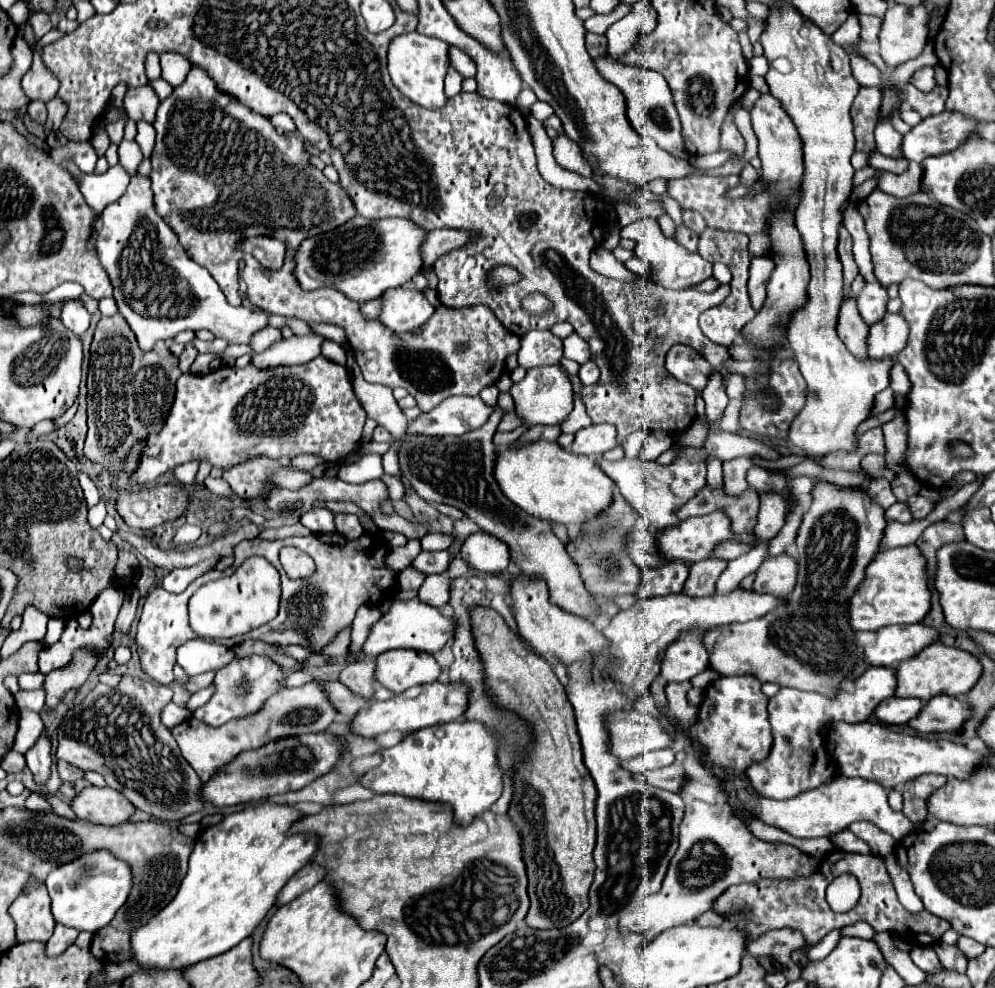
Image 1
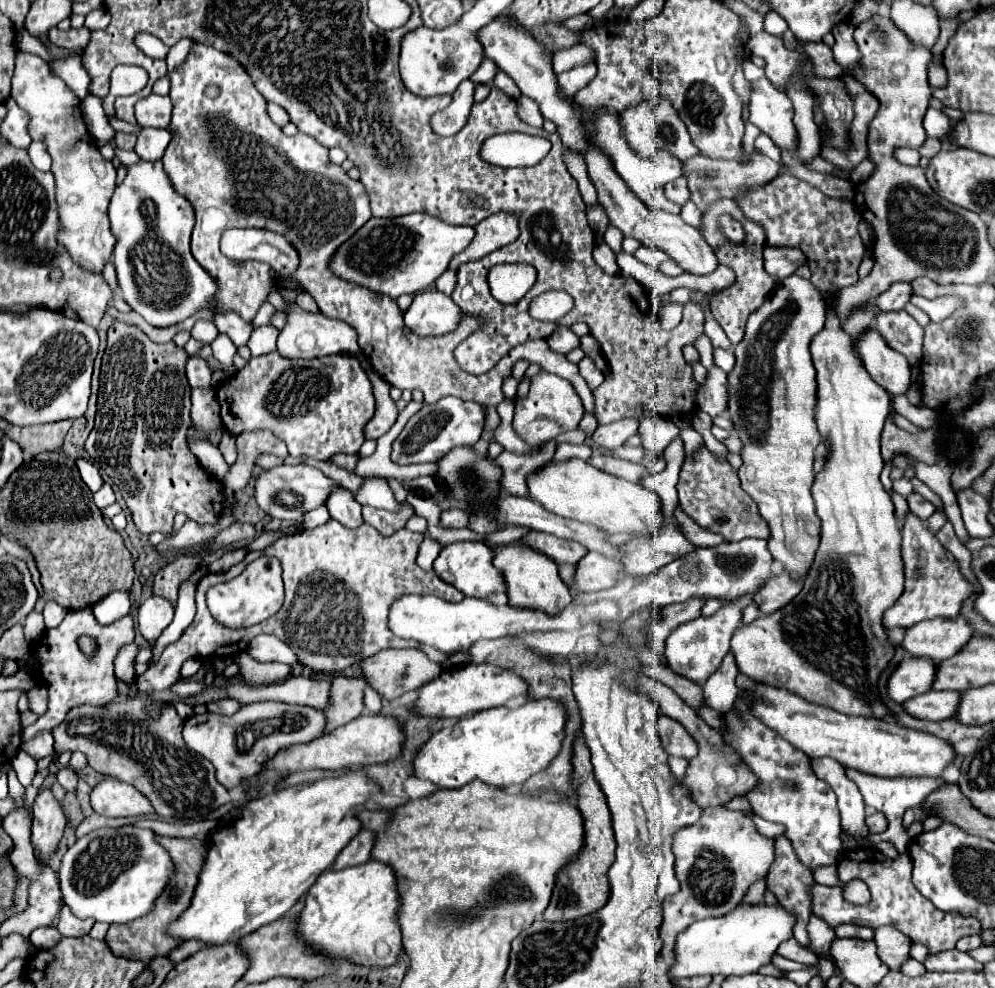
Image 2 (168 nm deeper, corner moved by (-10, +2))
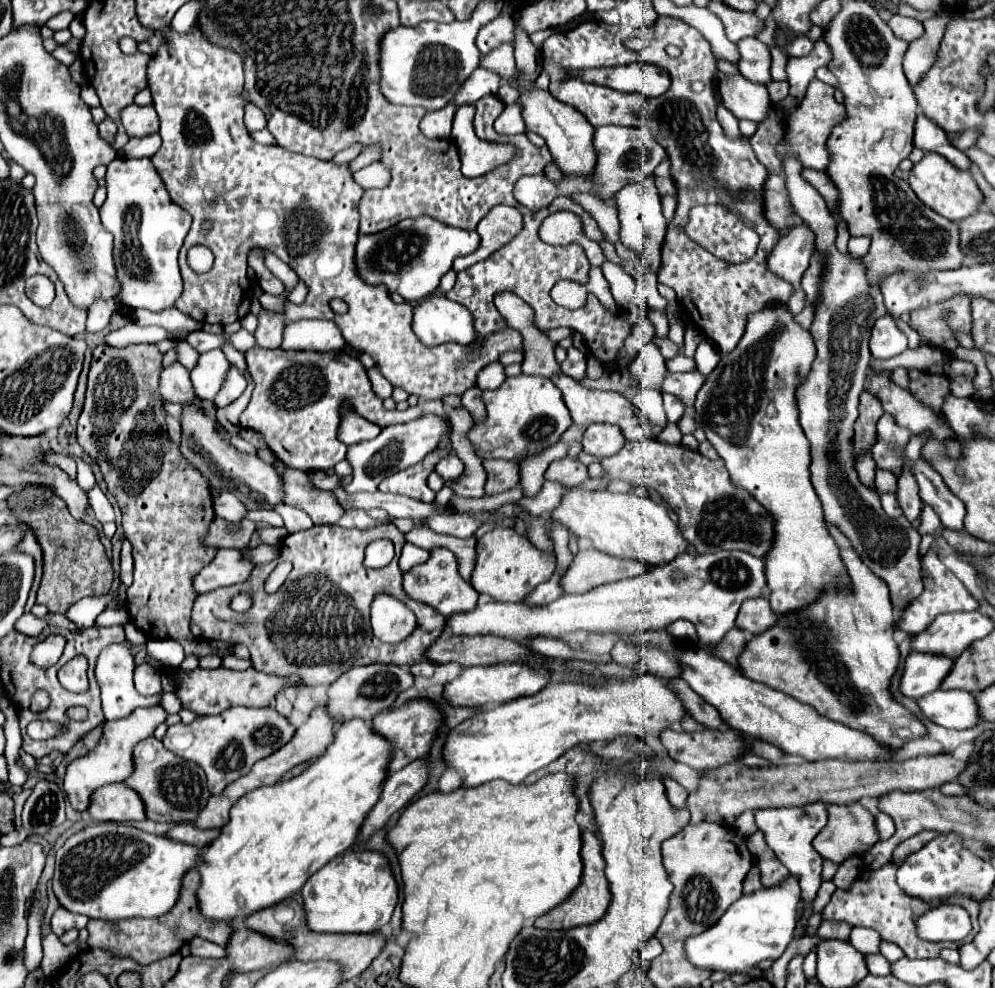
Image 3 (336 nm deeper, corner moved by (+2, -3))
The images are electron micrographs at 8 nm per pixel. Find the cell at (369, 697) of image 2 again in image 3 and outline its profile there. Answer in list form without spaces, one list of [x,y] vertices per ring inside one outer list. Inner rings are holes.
[[[349,719],[345,723],[341,723],[337,727],[337,733],[335,733],[335,741],[333,745],[329,745],[329,749],[307,769],[303,771],[301,775],[293,777],[293,779],[287,779],[287,781],[279,781],[277,785],[267,785],[267,787],[259,787],[247,795],[243,795],[231,809],[231,819],[227,825],[221,827],[221,835],[207,847],[203,849],[203,853],[199,855],[201,859],[197,861],[197,871],[201,875],[201,885],[197,889],[197,905],[199,905],[199,913],[205,915],[207,919],[213,919],[213,921],[225,921],[225,923],[233,923],[235,919],[239,917],[249,917],[257,911],[263,911],[263,909],[269,909],[269,907],[275,907],[277,903],[293,897],[305,883],[307,879],[317,873],[323,865],[327,865],[333,857],[337,857],[339,853],[347,851],[357,833],[359,833],[359,827],[363,823],[363,819],[367,817],[367,813],[371,811],[371,807],[377,803],[381,791],[383,791],[383,783],[385,783],[385,775],[387,775],[387,763],[389,763],[389,743],[385,739],[381,739],[377,733],[373,733],[371,725],[363,719]]]

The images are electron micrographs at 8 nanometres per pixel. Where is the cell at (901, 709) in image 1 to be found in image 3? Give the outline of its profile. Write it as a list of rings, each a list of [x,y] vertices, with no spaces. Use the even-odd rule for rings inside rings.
[[[933,691],[917,701],[923,715],[945,729],[969,729],[979,721],[973,695],[967,691]]]

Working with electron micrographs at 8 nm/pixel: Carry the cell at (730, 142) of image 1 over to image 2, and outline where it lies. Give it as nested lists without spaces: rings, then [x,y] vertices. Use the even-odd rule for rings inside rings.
[[[753,152],[753,158],[747,165],[735,161],[715,160],[701,154],[684,160],[682,163],[683,174],[687,176],[688,188],[689,192],[691,192],[691,200],[697,204],[697,208],[701,212],[705,212],[707,206],[713,204],[717,198],[745,196],[751,188],[765,186],[765,184],[769,184],[769,180],[775,180],[781,174],[781,164],[773,162],[771,158],[767,158],[765,154],[759,154],[759,152]],[[710,170],[715,171],[716,176],[712,179],[706,179],[704,174]]]

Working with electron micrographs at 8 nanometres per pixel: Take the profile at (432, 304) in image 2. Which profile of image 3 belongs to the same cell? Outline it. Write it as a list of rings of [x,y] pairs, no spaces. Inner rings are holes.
[[[429,295],[413,307],[413,333],[423,345],[441,345],[445,339],[469,345],[475,339],[471,313],[445,295]]]

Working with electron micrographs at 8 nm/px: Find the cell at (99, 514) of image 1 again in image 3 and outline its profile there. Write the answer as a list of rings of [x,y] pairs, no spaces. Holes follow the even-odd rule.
[[[75,459],[77,461],[77,483],[79,483],[79,487],[85,491],[85,493],[89,493],[93,487],[95,487],[95,477],[93,477],[93,471],[91,471],[91,467],[83,461],[83,459]]]

